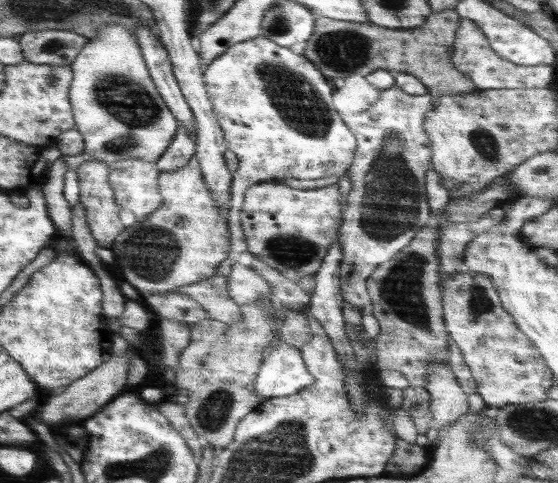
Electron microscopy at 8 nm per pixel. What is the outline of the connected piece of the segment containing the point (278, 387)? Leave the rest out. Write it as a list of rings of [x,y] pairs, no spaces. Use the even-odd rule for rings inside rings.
[[[273,341],[264,354],[262,365],[254,378],[254,391],[259,403],[272,397],[284,397],[314,384],[301,350],[286,342]]]

